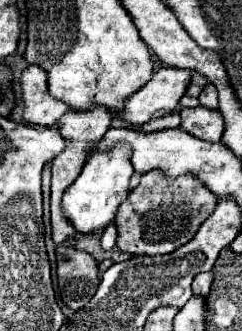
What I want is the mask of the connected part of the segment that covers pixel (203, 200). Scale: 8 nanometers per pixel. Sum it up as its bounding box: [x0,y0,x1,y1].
[115,171,217,257]

